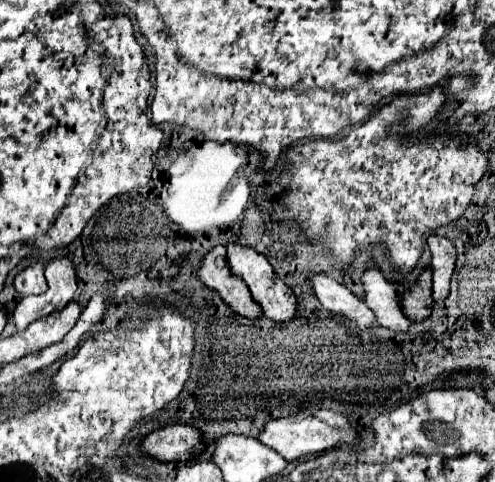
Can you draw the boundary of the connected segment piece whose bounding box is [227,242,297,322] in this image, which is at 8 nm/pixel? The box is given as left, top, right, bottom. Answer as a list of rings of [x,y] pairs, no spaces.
[[[229,242],[227,244],[227,260],[229,260],[229,268],[235,276],[239,276],[247,288],[251,290],[251,296],[253,300],[257,300],[257,304],[261,306],[263,314],[275,322],[283,322],[283,320],[289,320],[293,318],[295,314],[295,294],[293,290],[273,272],[273,266],[269,264],[269,260],[255,252],[253,248],[247,248],[247,246],[241,246],[239,242]]]

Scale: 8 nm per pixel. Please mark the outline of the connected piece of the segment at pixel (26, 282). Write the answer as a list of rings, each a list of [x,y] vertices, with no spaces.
[[[35,260],[31,266],[23,268],[15,276],[15,290],[21,296],[31,296],[31,294],[43,294],[47,290],[47,282],[43,276],[43,262]]]

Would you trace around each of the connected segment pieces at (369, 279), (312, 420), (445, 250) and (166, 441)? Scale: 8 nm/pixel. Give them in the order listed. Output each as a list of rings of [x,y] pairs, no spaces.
[[[369,260],[365,272],[361,274],[361,286],[365,292],[363,302],[373,310],[381,326],[397,332],[405,332],[409,328],[411,320],[407,320],[399,308],[395,286],[383,278],[373,260]]]
[[[313,410],[311,414],[305,414],[305,416],[295,414],[287,418],[271,418],[265,424],[263,432],[257,436],[257,440],[277,450],[277,454],[281,454],[287,462],[293,462],[301,456],[311,456],[311,454],[319,454],[323,450],[335,448],[341,442],[355,444],[357,430],[349,426],[349,420],[345,414],[339,414],[333,410]]]
[[[431,234],[427,236],[431,250],[431,272],[433,272],[433,300],[445,300],[449,294],[449,280],[455,268],[455,246],[451,240]]]
[[[169,424],[147,434],[139,450],[159,462],[189,462],[203,452],[201,432],[183,424]]]

